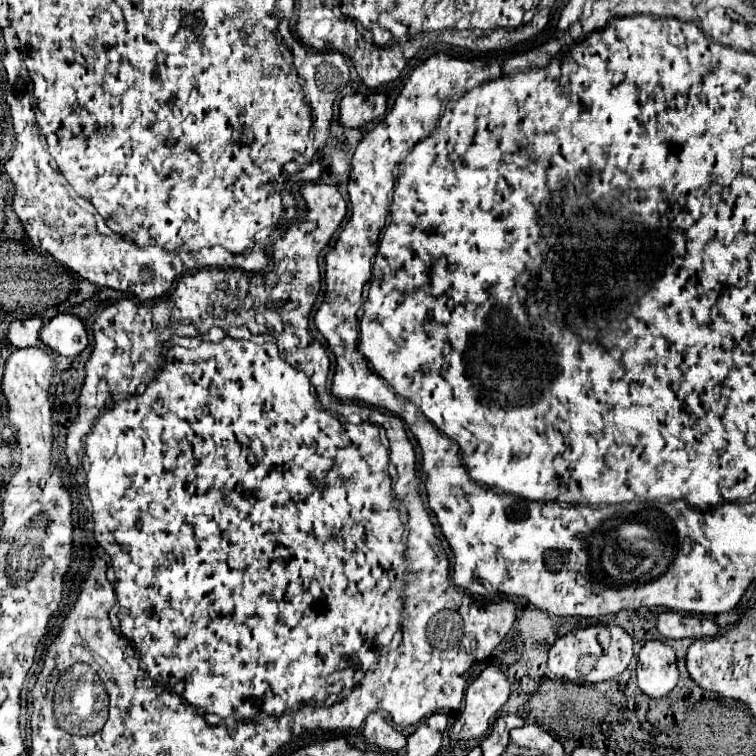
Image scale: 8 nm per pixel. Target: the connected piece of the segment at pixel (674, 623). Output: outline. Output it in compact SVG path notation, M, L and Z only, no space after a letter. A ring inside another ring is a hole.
M665 611L657 617L657 631L665 639L705 639L717 633L717 625L713 621L701 619L697 615L683 615L677 611Z

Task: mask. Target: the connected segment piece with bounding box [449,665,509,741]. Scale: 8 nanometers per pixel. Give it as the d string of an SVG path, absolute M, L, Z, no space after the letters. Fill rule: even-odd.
M489 665L481 671L481 675L467 687L465 691L465 703L461 707L461 711L457 713L457 719L453 723L453 727L449 729L449 737L459 741L459 739L477 739L477 737L483 737L489 729L489 725L493 723L493 719L501 713L503 705L507 703L507 697L509 697L509 681L505 677L505 673L495 667L495 665Z

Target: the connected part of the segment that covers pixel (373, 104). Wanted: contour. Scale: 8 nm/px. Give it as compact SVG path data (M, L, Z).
M361 93L347 95L339 103L339 123L343 127L349 127L349 129L361 129L369 121L373 121L375 117L381 117L385 111L387 111L387 95L383 95L383 93L371 93L369 97L361 95Z

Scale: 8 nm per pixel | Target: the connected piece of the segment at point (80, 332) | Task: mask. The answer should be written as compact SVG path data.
M61 313L47 321L39 331L39 339L45 347L63 357L77 357L89 343L85 325L71 313Z

